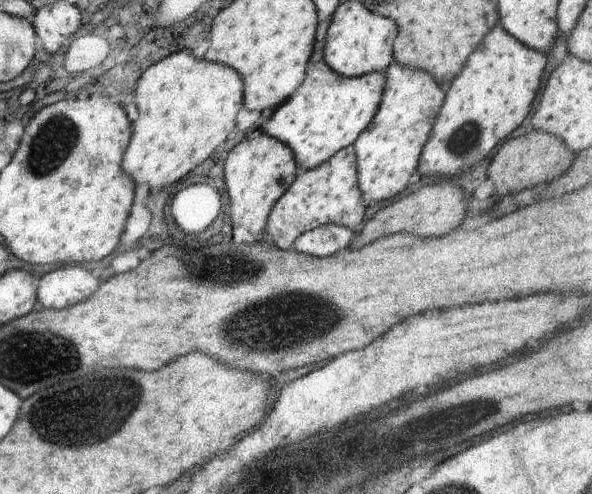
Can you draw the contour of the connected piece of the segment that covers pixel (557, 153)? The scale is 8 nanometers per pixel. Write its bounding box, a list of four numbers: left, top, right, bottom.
[488,131,575,198]

